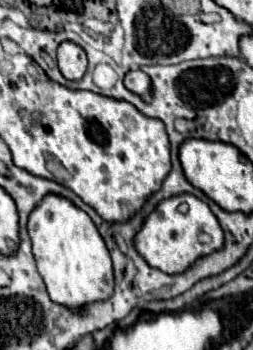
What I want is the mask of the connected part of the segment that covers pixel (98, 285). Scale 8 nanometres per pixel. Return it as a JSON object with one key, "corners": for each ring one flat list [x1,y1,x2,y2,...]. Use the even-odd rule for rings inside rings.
{"corners":[[46,196,30,214,28,232,38,272,52,302,70,310,84,310,88,304,108,300,114,294,114,274,110,252,86,212,66,198]]}

